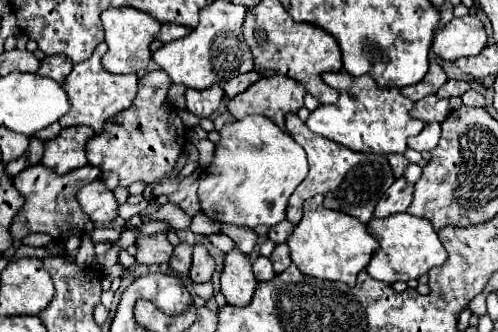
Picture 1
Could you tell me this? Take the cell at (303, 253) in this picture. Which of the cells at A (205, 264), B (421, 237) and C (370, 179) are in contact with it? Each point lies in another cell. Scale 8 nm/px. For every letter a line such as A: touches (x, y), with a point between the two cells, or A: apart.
A: apart
B: touches (375, 240)
C: touches (328, 208)

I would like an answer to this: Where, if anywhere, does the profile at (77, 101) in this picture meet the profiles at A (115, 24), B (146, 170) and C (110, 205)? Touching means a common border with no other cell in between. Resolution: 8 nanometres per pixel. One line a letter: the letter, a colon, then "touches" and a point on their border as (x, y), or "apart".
A: touches (108, 70)
B: touches (122, 110)
C: apart

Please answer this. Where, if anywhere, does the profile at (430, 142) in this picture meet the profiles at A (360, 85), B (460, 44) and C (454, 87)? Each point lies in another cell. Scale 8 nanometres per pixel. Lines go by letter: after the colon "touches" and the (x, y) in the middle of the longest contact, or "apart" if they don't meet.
A: touches (414, 135)
B: apart
C: apart

